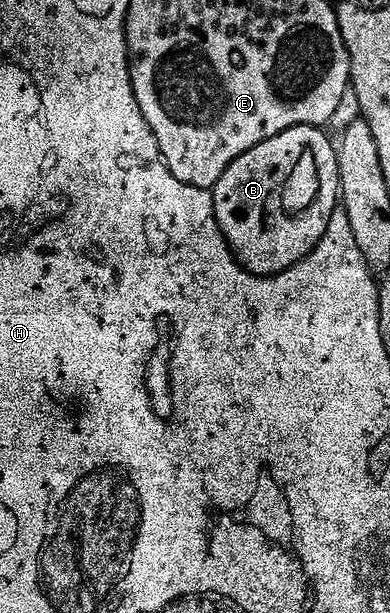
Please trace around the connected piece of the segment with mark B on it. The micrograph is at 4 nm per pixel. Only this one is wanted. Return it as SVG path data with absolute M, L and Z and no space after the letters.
M296 126L279 132L263 144L239 156L213 187L213 216L233 257L251 274L272 276L305 261L326 237L330 221L339 206L339 168L335 142L315 126Z

